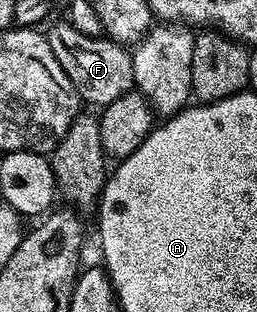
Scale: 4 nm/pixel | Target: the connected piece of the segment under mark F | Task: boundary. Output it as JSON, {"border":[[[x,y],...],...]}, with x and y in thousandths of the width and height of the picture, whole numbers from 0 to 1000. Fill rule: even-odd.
{"border":[[[237,64],[183,96],[198,154],[214,167],[214,192],[268,247],[268,266],[319,330],[350,327],[362,346],[405,346],[432,321],[463,321],[463,308],[506,298],[518,272],[518,189],[506,163],[475,144],[412,128],[405,119],[358,122],[323,115],[265,64]]]}

